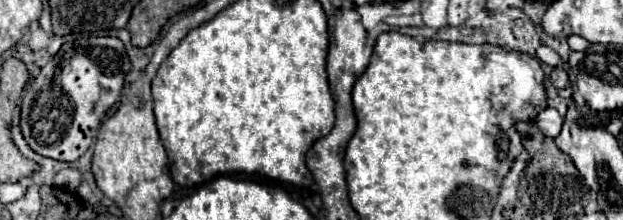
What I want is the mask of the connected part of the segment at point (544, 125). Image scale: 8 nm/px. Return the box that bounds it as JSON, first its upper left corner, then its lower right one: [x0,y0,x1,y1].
[536,107,564,137]

